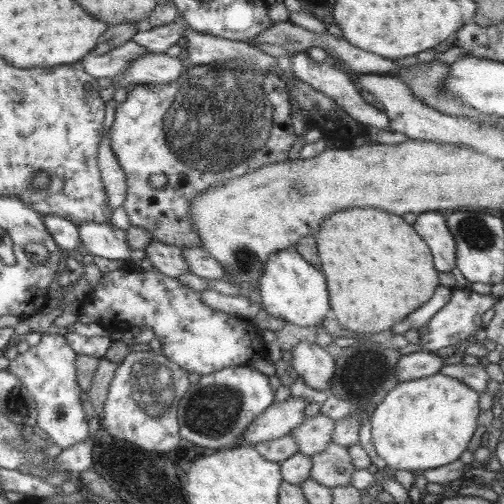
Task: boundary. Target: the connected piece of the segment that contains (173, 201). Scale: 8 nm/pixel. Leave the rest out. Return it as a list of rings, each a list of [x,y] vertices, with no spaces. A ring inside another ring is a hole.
[[[216,60],[206,65],[187,65],[187,72],[184,72],[180,78],[176,78],[174,82],[168,82],[162,86],[154,85],[137,85],[131,92],[127,92],[126,100],[117,103],[115,109],[115,119],[110,128],[110,148],[117,158],[120,169],[124,172],[126,178],[127,193],[122,208],[126,210],[131,226],[138,226],[150,232],[150,236],[157,241],[167,243],[168,245],[180,247],[202,247],[202,242],[198,238],[198,234],[192,230],[192,218],[190,218],[190,205],[192,199],[198,193],[204,192],[208,187],[214,187],[220,183],[226,183],[232,177],[239,177],[247,174],[252,170],[256,170],[264,165],[276,164],[288,159],[288,152],[292,148],[292,144],[296,141],[294,134],[294,126],[291,117],[291,105],[289,101],[289,92],[286,83],[276,74],[266,72],[266,74],[258,74],[250,64],[242,62],[242,60]],[[164,172],[168,174],[168,184],[162,190],[154,190],[148,184],[148,176],[150,174],[158,174]]]

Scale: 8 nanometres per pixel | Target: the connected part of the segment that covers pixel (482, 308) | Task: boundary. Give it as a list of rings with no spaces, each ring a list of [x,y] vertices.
[[[453,288],[452,296],[448,300],[448,304],[440,309],[426,326],[418,329],[419,343],[421,350],[434,352],[439,348],[446,348],[446,346],[454,346],[462,340],[467,340],[470,336],[475,336],[476,332],[483,326],[482,315],[486,310],[492,308],[497,301],[495,293],[479,294],[472,291],[472,289],[458,289]]]

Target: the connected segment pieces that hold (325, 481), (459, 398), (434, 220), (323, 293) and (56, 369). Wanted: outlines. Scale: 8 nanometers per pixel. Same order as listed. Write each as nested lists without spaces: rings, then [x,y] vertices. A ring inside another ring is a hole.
[[[333,441],[320,453],[313,454],[310,478],[324,486],[348,486],[355,471],[348,447],[339,446]]]
[[[441,373],[434,374],[430,377],[418,378],[417,380],[410,380],[407,382],[400,382],[395,388],[392,388],[388,395],[377,404],[377,407],[373,410],[371,416],[371,438],[375,449],[375,452],[380,455],[385,461],[387,466],[396,470],[409,470],[415,473],[421,473],[428,468],[438,468],[438,466],[444,466],[444,464],[450,464],[454,460],[458,460],[462,453],[467,450],[468,444],[474,436],[474,432],[479,426],[479,394],[474,390],[471,390],[466,384],[455,380],[454,378],[442,375]]]
[[[443,212],[419,213],[412,228],[424,239],[439,272],[450,272],[456,266],[456,241],[446,224]]]
[[[294,248],[280,250],[268,256],[268,260],[264,262],[264,274],[260,274],[258,280],[258,287],[262,308],[286,323],[298,327],[316,327],[331,315],[326,277],[321,270],[302,258]]]
[[[62,331],[41,333],[41,340],[9,362],[7,372],[14,374],[36,404],[37,423],[50,439],[55,450],[66,450],[84,440],[93,439],[83,411],[82,393],[77,382],[76,352],[66,342]]]

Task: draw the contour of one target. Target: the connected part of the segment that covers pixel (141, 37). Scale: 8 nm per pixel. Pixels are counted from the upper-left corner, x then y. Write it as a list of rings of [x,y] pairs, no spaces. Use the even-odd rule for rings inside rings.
[[[178,19],[171,24],[156,26],[155,28],[142,28],[134,34],[131,41],[140,45],[152,53],[165,53],[170,46],[176,44],[185,36],[187,26]]]

